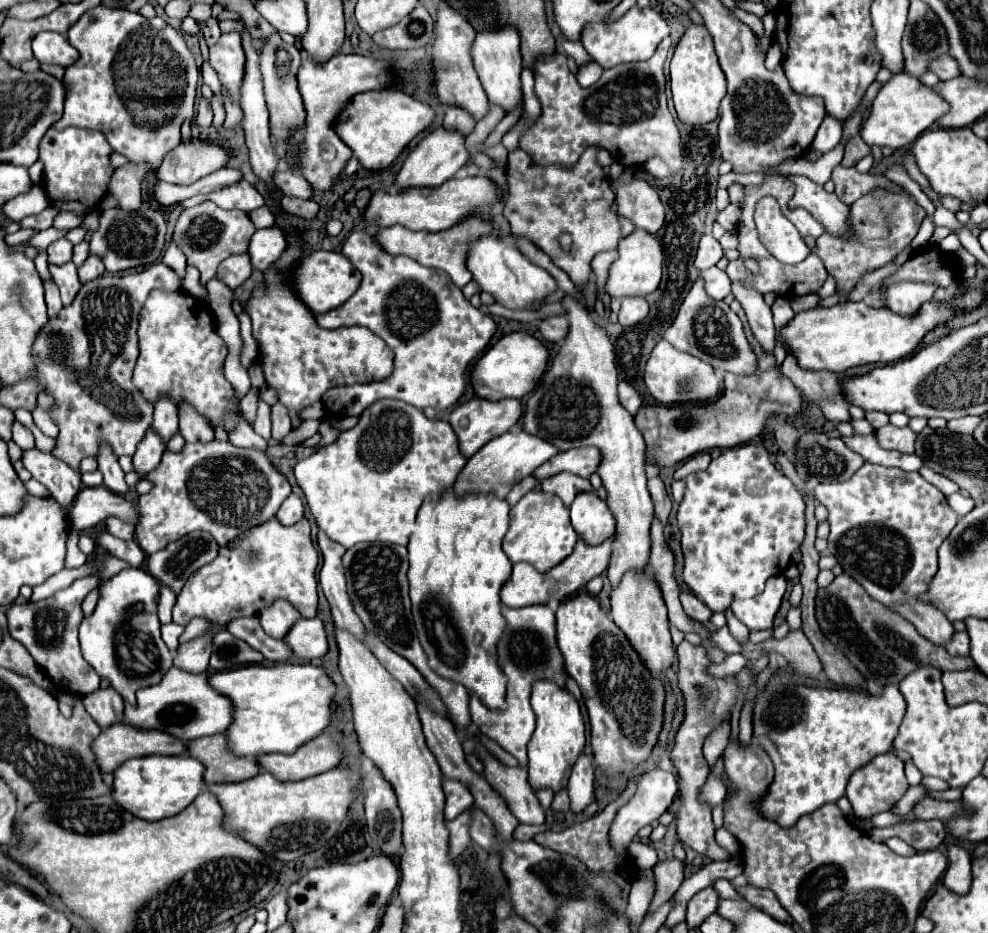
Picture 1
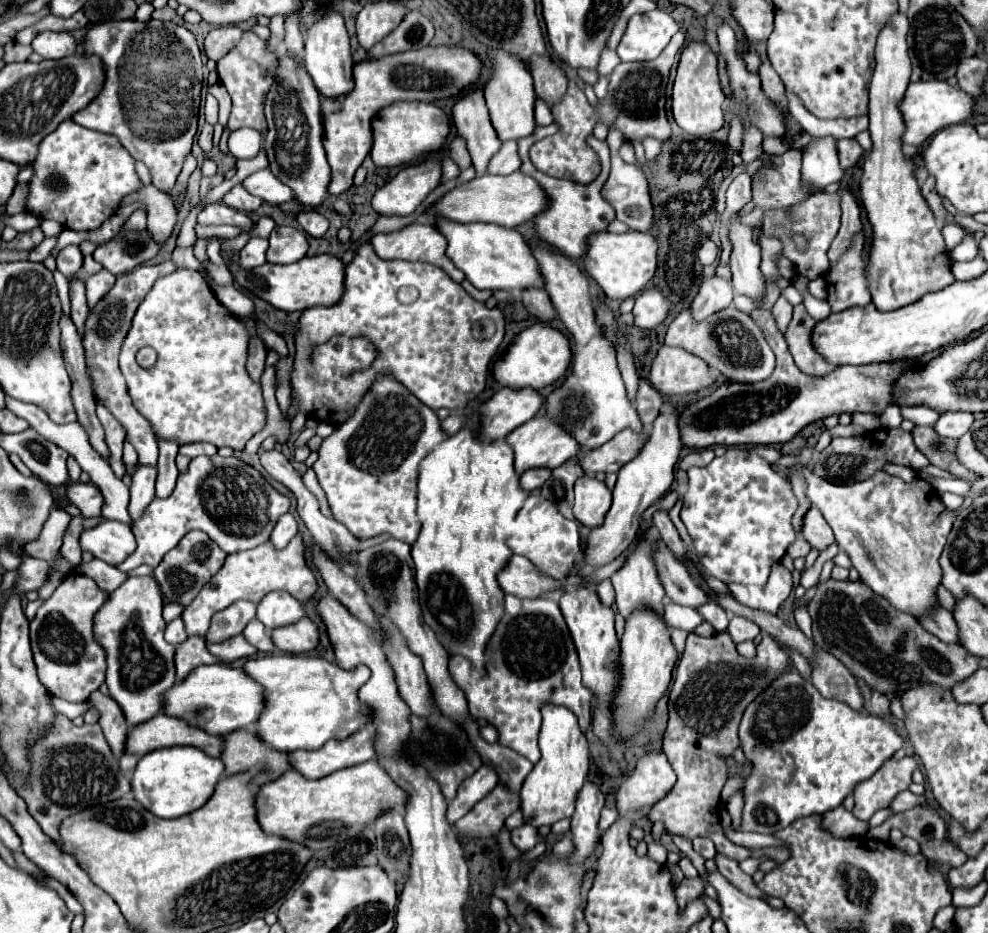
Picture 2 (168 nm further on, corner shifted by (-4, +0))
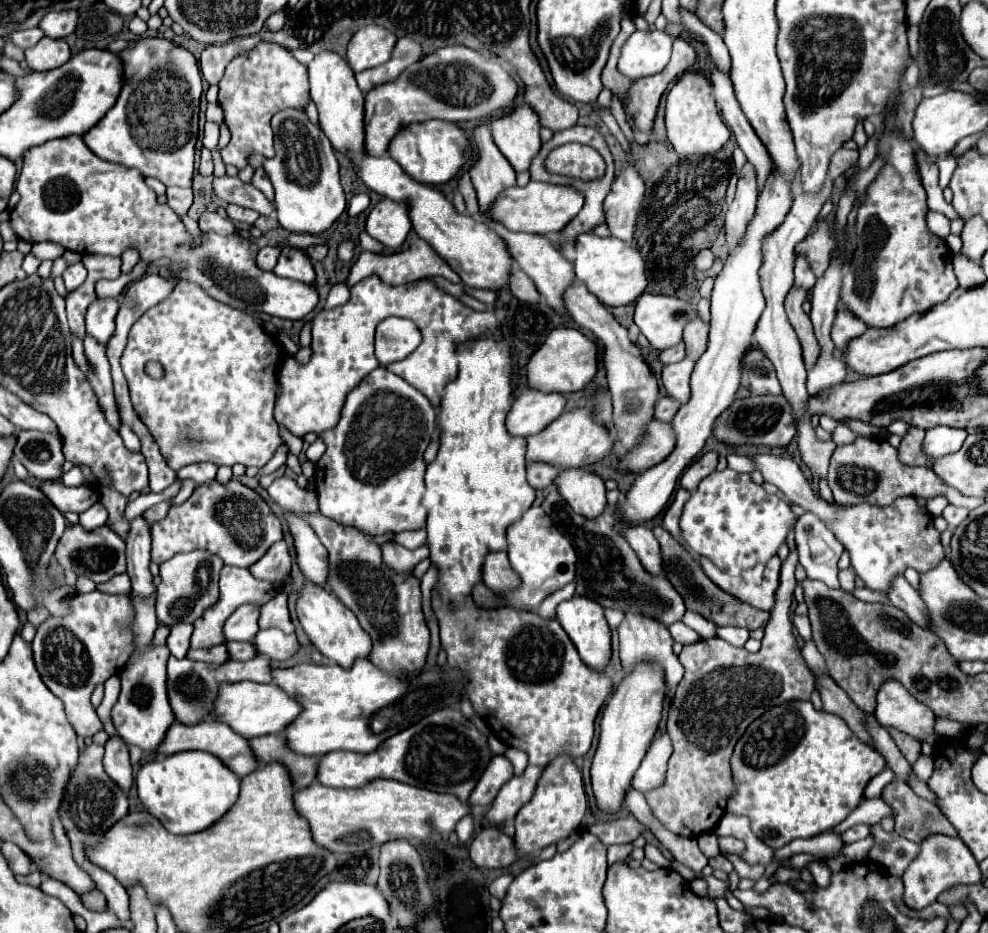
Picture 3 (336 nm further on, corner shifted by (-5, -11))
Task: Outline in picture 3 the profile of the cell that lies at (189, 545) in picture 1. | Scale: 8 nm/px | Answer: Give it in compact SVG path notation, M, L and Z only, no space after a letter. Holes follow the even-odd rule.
M196 549L190 553L178 553L170 561L160 565L162 583L158 585L156 615L158 621L172 627L176 623L194 623L208 607L218 601L218 577L224 563L210 551Z

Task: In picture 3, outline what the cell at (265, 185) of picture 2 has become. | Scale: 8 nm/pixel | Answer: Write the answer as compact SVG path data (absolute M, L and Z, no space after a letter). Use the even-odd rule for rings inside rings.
M228 175L220 179L214 177L214 193L226 203L256 209L260 215L266 215L266 217L276 211L272 201L268 201L262 191L258 191L248 183L242 183L238 177L228 177Z

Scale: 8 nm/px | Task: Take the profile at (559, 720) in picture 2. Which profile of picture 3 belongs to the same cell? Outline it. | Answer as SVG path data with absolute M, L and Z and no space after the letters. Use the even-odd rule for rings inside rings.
M568 753L556 755L546 765L542 777L538 779L532 799L516 815L514 841L518 845L518 851L528 855L528 853L548 847L550 843L558 843L558 841L566 839L572 831L576 831L580 827L586 809L588 809L588 801L586 801L586 793L584 793L582 773L576 767L574 757L570 757Z

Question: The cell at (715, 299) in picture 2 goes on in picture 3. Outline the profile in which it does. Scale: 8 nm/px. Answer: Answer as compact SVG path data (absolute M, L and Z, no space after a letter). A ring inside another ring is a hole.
M696 315L684 329L684 343L686 343L686 355L690 359L698 359L704 351L706 351L706 343L708 343L708 331L710 331L710 323L702 321L700 315Z

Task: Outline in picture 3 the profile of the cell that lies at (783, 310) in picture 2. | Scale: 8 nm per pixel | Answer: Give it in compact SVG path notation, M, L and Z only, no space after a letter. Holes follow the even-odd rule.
M803 255L796 256L794 276L794 287L804 289L806 291L813 288L817 280Z

